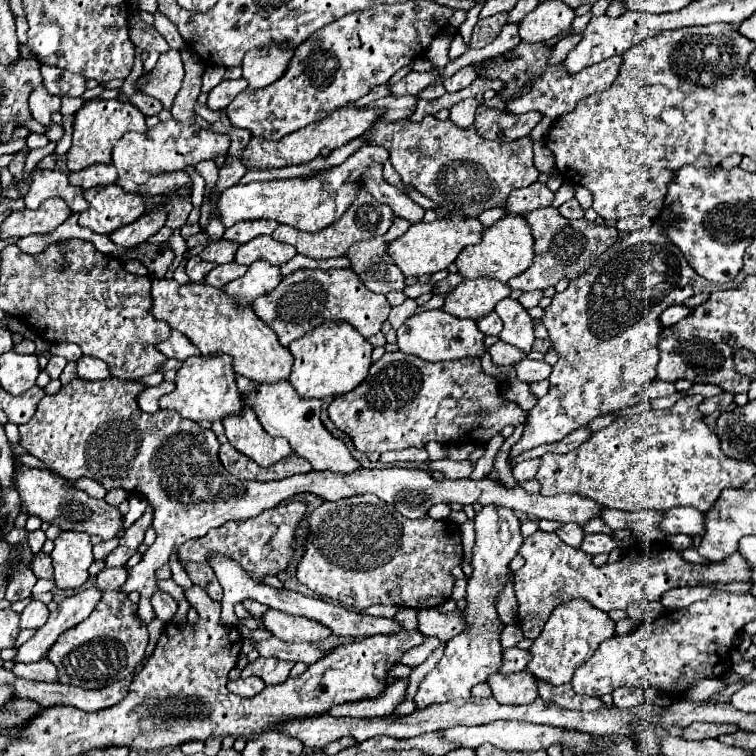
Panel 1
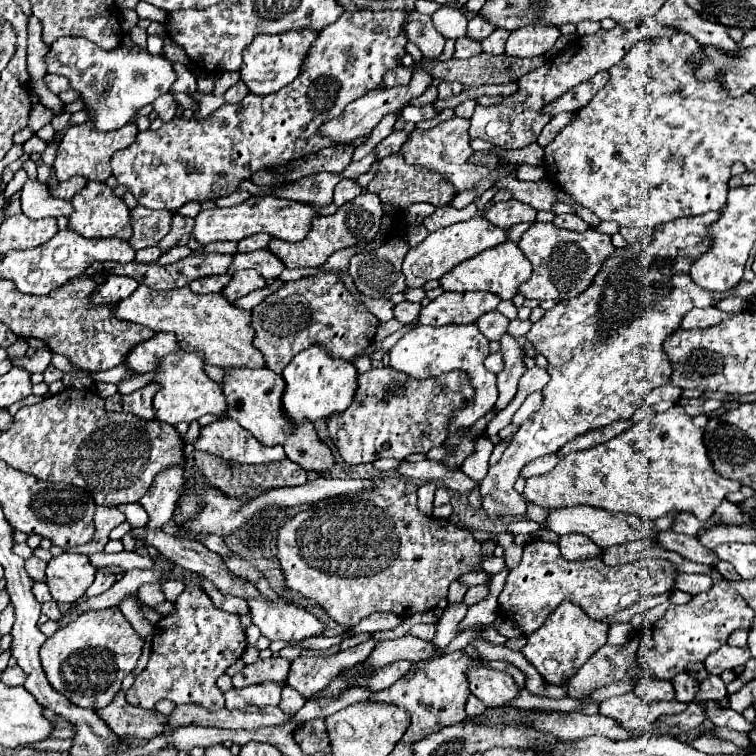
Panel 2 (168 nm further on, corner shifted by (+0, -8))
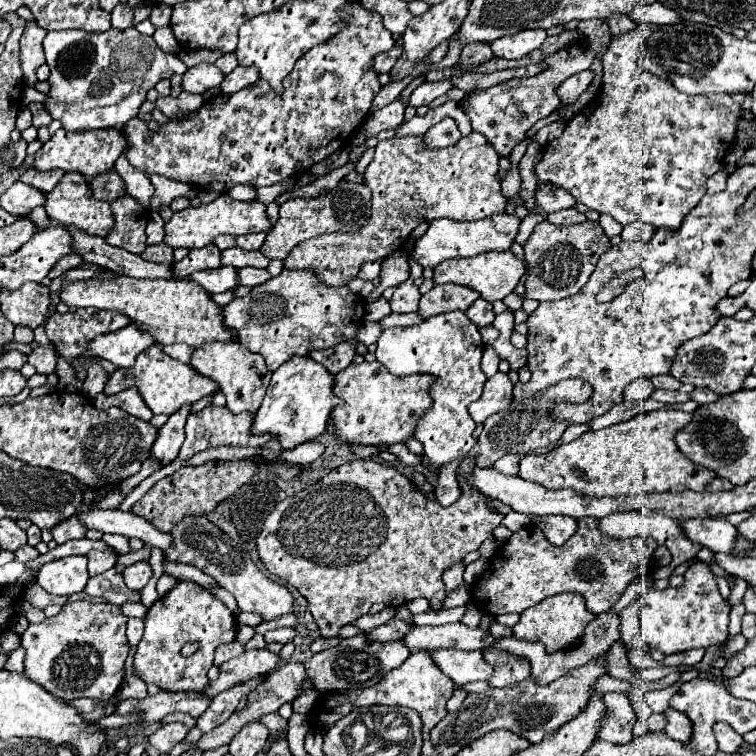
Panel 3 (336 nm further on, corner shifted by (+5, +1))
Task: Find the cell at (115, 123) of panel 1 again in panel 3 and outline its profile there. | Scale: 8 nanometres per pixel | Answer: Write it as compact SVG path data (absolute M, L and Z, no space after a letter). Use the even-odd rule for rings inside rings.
M59 129L47 143L43 143L43 147L37 151L35 155L35 163L33 167L37 171L49 171L49 169L63 169L63 171L77 171L81 175L87 177L87 181L91 179L91 175L95 173L103 173L113 169L117 157L125 151L125 137L121 135L121 131L117 129L101 129L101 131L65 131Z

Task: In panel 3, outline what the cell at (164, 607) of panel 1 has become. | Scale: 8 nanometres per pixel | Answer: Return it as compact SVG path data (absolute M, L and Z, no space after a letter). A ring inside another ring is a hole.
M141 561L141 563L133 563L129 567L125 567L123 571L123 579L125 579L125 585L133 591L141 591L147 581L151 579L151 565L147 561Z

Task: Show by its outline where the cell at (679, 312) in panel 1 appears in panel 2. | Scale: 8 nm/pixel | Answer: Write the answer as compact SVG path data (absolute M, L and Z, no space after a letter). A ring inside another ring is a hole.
M694 308L690 310L686 318L682 318L680 328L688 328L688 330L690 328L710 328L728 316L730 316L728 312L720 312L718 308Z

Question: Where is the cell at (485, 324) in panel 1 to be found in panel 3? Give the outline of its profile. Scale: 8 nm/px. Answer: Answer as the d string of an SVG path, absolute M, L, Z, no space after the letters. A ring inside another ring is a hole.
M483 299L473 301L473 305L465 311L465 315L467 315L477 327L491 325L493 319L495 319L495 313L491 311L491 303L487 303L487 301L483 301Z

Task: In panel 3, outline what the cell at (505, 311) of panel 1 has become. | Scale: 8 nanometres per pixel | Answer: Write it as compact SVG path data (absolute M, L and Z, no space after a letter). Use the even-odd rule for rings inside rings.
M497 373L491 379L487 379L483 395L477 401L473 401L473 405L469 405L469 415L473 417L473 421L481 425L489 415L507 407L513 399L511 389L513 383L509 381L507 373Z

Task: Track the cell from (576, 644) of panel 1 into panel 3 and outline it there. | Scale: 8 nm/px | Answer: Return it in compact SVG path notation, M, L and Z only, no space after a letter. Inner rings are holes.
M561 593L543 599L541 603L523 611L519 623L513 627L513 637L523 641L541 641L549 653L555 653L559 649L565 649L565 645L573 645L583 635L585 625L591 619L595 619L595 615L587 611L585 601L579 593Z

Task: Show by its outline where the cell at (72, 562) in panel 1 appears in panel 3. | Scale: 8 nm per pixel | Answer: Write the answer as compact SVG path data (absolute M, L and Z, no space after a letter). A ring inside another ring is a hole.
M75 555L47 563L37 573L37 583L53 595L73 595L83 591L87 583L87 557Z

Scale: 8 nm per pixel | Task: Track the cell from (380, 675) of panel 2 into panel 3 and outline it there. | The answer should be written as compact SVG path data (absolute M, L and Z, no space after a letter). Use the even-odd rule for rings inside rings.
M361 631L355 637L343 639L339 645L315 653L307 663L307 675L317 691L343 691L343 689L363 689L373 687L385 673L399 667L409 657L409 647L403 641L369 641L367 633Z

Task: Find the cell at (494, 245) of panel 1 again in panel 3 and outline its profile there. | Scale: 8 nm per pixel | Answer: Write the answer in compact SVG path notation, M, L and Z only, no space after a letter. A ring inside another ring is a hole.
M503 251L503 253L483 253L469 259L449 259L433 269L433 281L465 285L469 289L475 289L485 301L493 303L507 297L515 289L523 273L525 273L525 263L519 261L511 251Z

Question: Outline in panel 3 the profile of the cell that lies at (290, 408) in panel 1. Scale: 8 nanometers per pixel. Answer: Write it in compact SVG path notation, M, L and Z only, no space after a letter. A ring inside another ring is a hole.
M231 341L205 343L205 345L197 347L191 355L191 367L197 373L207 375L221 387L221 391L227 397L227 409L231 413L241 413L241 411L257 413L257 409L261 407L261 401L265 397L267 385L271 381L271 371L267 371L265 359L257 353L251 353L241 343L231 343Z

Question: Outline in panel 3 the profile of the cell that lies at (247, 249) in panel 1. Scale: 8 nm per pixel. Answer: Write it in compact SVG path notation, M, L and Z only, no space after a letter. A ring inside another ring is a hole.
M233 247L233 249L225 249L221 253L221 265L231 265L235 269L241 269L241 267L265 269L267 263L269 263L269 259L259 251L243 251L239 247Z

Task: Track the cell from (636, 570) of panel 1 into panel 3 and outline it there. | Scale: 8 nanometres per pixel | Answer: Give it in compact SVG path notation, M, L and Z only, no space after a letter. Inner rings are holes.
M581 517L577 519L577 533L565 541L561 547L549 543L541 529L527 525L513 533L501 549L491 557L489 571L485 571L471 587L473 603L489 615L501 613L523 613L525 609L537 605L545 597L559 595L565 591L581 593L585 597L587 609L595 615L609 611L625 587L643 573L653 571L653 551L657 543L653 539L637 537L621 541L605 537L597 529L597 519Z

